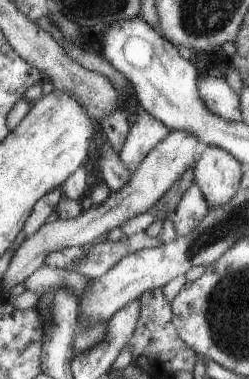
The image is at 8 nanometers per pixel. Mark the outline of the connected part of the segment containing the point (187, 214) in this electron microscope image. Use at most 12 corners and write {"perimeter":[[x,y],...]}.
{"perimeter":[[202,187],[187,189],[172,216],[176,235],[189,235],[210,213]]}

